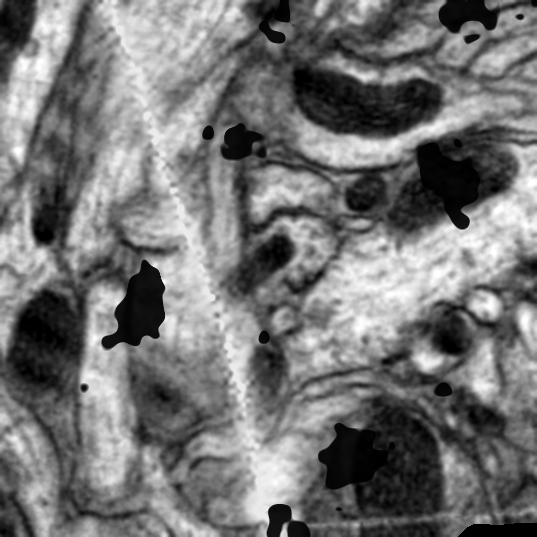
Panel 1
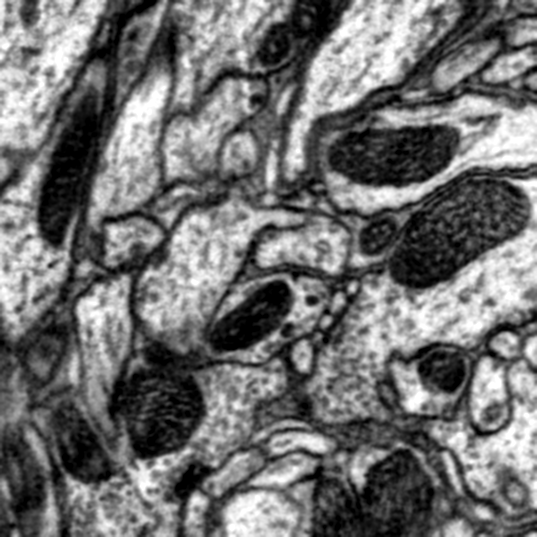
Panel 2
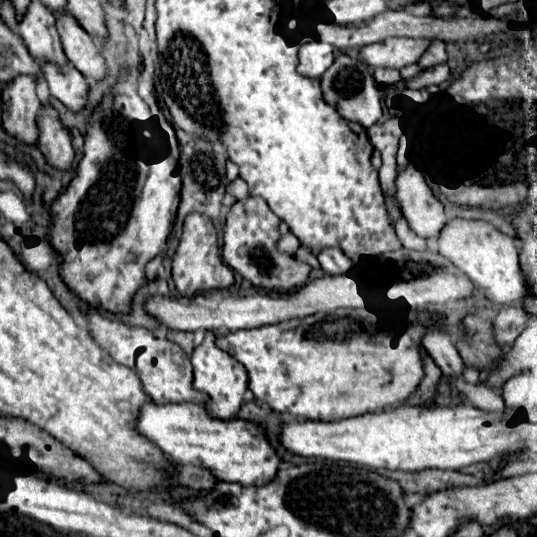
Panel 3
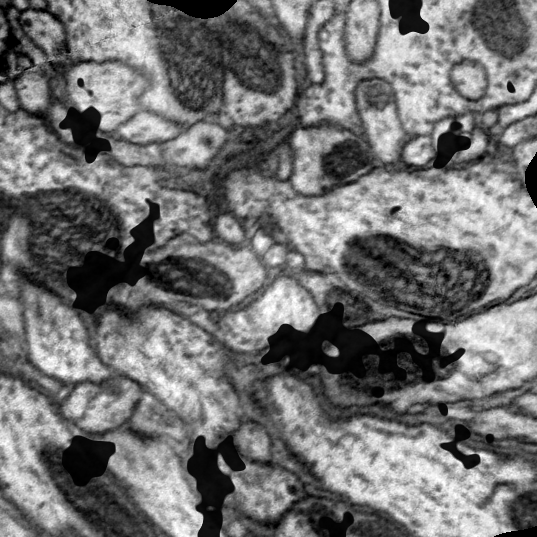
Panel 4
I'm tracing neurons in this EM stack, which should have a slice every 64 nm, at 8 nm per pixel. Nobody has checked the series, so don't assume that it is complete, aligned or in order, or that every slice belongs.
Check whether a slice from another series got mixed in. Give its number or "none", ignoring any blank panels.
none

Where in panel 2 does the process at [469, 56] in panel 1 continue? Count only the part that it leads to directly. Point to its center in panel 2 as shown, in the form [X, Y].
[508, 66]

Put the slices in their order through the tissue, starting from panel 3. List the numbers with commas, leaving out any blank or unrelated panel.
3, 1, 2, 4

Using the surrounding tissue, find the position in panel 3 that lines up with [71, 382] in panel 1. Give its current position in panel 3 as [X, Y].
[374, 474]

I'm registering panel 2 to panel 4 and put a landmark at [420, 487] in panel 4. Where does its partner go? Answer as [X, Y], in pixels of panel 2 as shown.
[374, 35]

